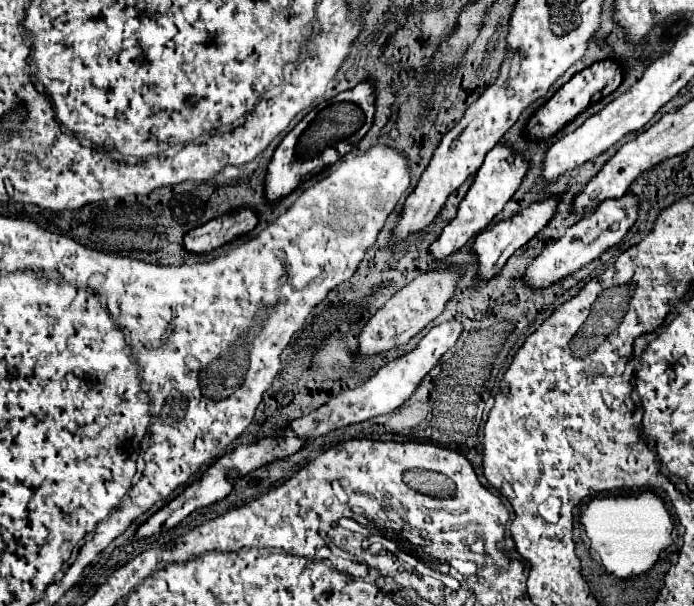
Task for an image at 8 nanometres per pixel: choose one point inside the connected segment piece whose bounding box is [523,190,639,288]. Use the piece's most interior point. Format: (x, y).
(588, 239)

